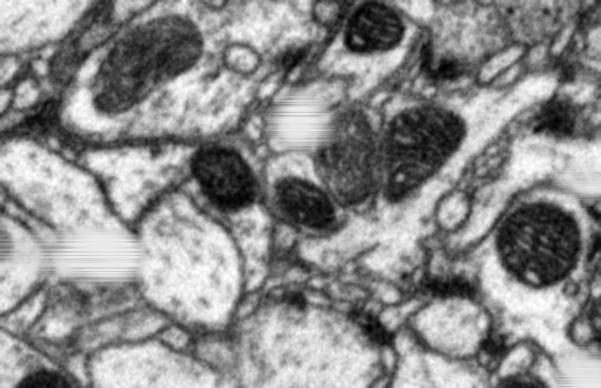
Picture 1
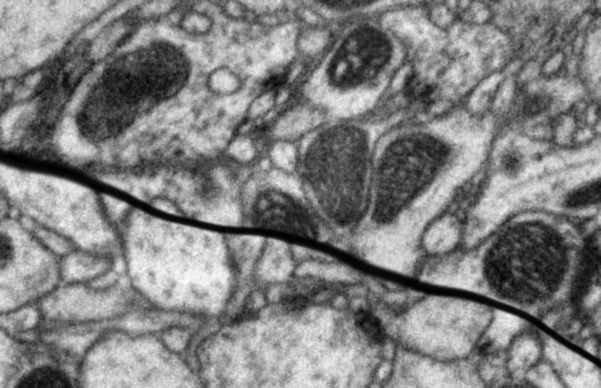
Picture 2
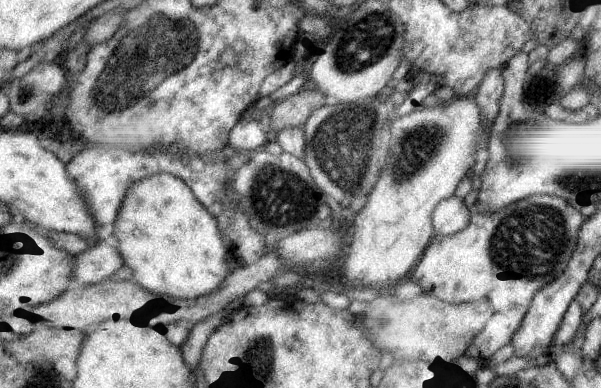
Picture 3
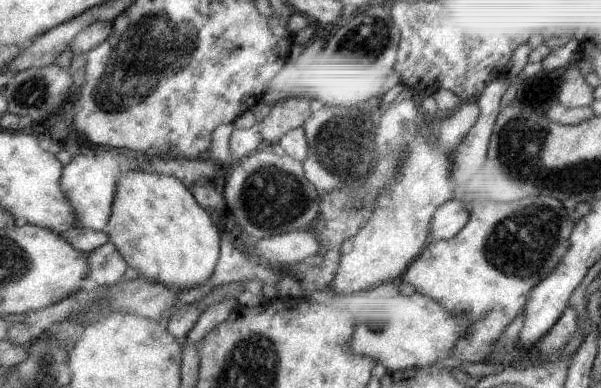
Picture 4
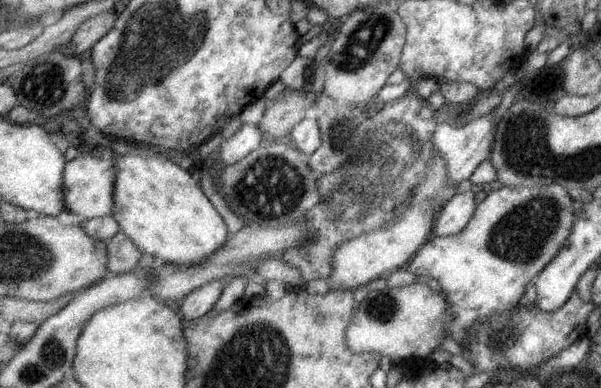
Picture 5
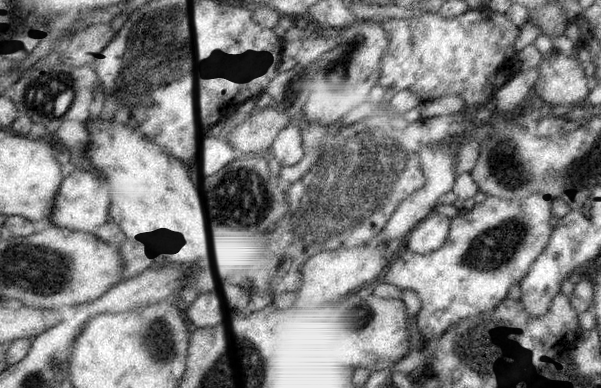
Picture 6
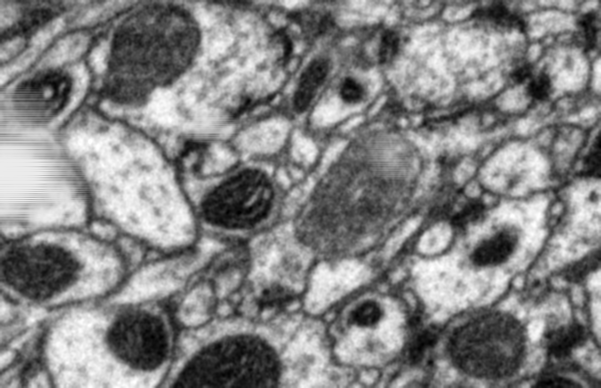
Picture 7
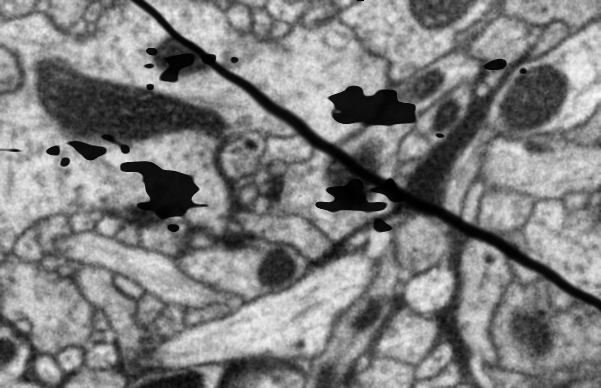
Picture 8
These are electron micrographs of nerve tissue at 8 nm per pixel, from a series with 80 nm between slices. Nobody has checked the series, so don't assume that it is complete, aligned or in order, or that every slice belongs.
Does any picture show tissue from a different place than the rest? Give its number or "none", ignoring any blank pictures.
8

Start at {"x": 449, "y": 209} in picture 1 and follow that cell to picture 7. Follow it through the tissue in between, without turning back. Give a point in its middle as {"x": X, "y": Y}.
{"x": 437, "y": 237}

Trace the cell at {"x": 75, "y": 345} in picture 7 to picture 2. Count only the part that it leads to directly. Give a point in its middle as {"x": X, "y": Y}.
{"x": 139, "y": 383}

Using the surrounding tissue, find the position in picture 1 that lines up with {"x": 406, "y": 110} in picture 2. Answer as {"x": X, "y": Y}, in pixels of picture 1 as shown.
{"x": 415, "y": 90}

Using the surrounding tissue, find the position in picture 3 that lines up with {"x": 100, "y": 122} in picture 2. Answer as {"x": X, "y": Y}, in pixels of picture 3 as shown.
{"x": 112, "y": 94}

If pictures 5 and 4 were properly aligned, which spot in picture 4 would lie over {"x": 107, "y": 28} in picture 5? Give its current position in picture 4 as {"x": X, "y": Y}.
{"x": 98, "y": 38}

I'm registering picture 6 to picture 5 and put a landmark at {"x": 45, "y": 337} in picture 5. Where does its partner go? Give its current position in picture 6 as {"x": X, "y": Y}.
{"x": 48, "y": 346}

